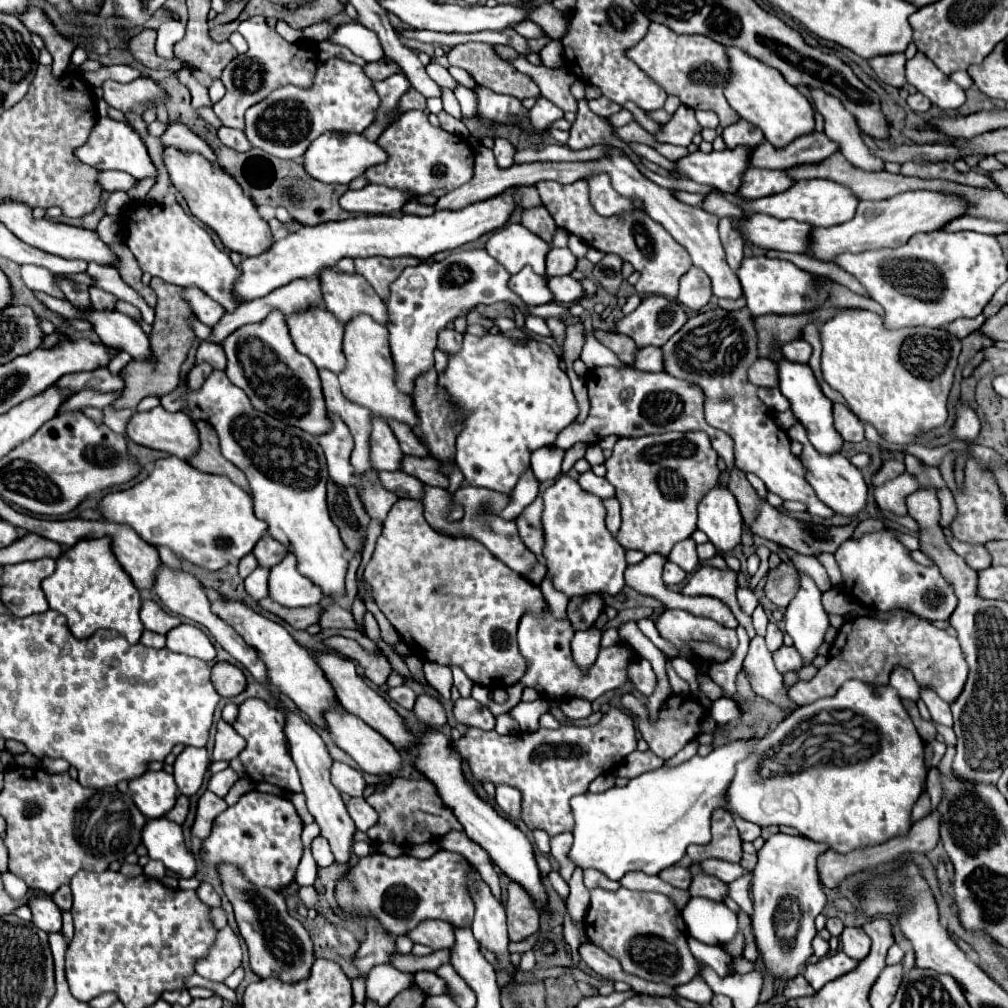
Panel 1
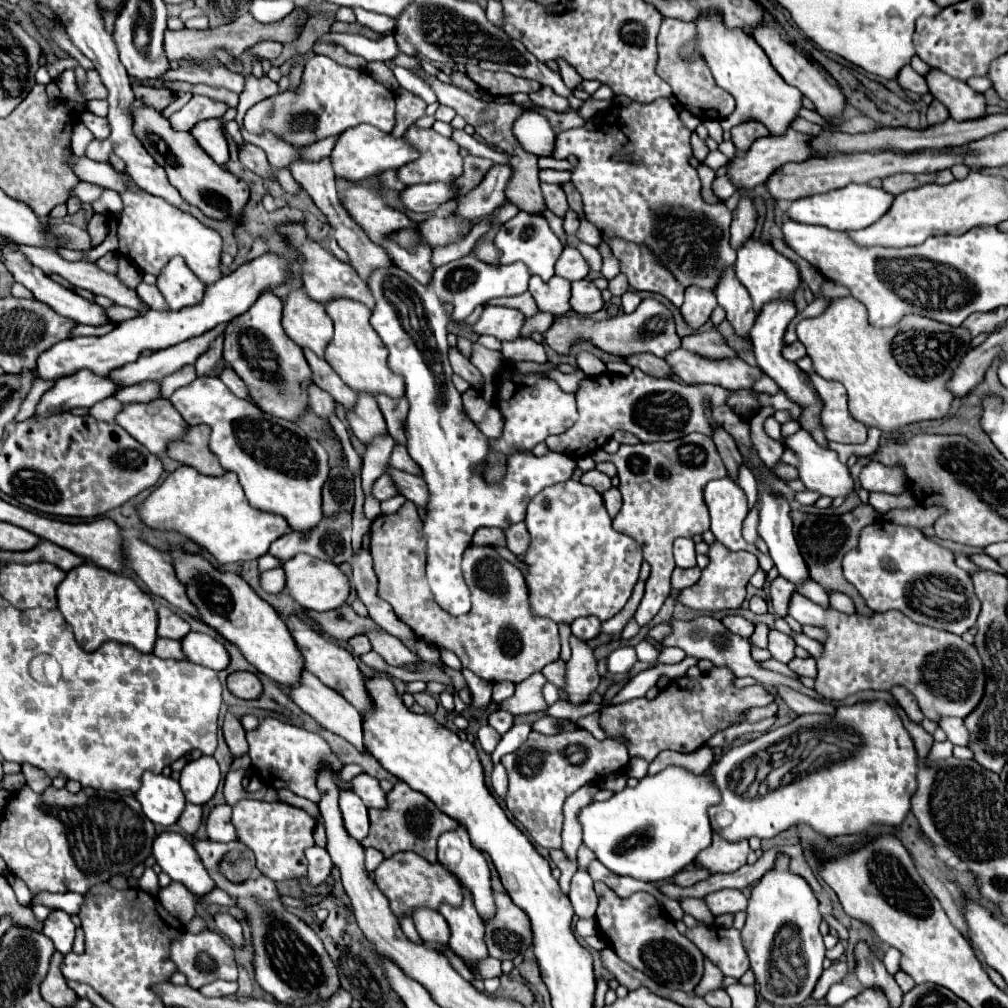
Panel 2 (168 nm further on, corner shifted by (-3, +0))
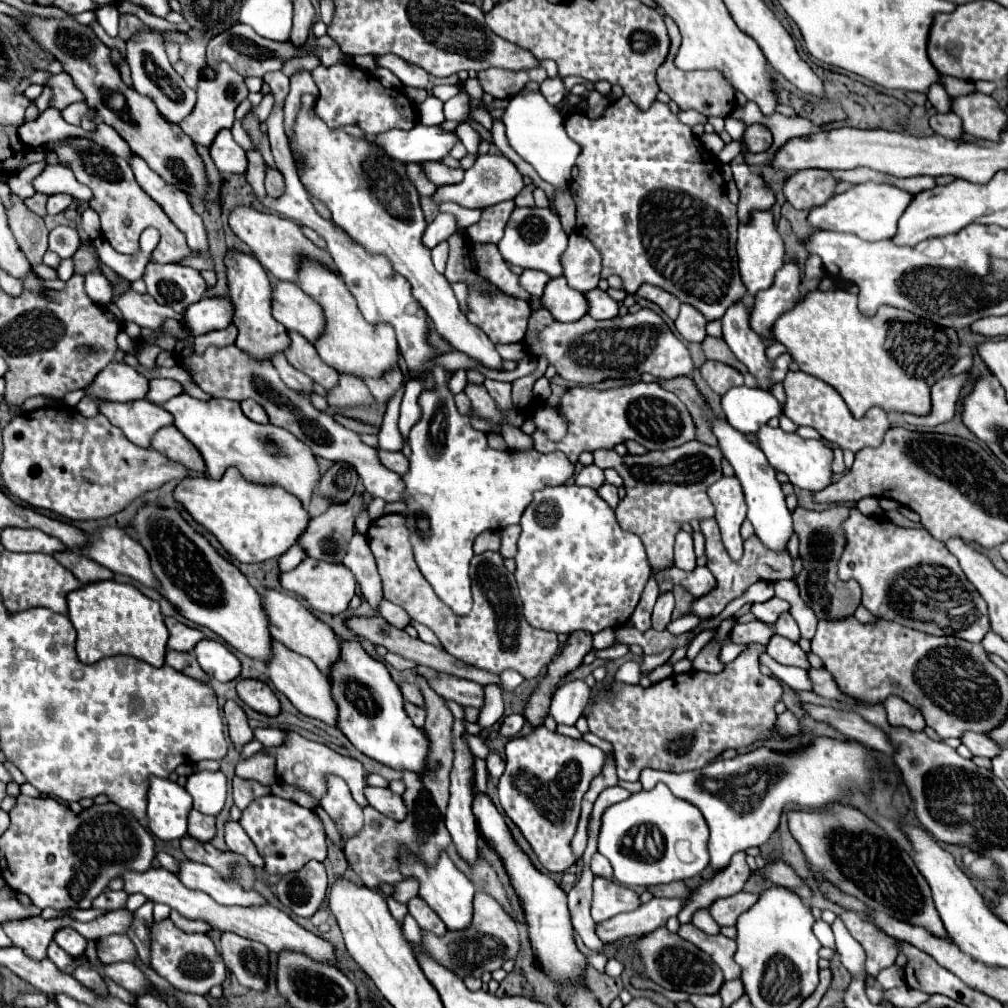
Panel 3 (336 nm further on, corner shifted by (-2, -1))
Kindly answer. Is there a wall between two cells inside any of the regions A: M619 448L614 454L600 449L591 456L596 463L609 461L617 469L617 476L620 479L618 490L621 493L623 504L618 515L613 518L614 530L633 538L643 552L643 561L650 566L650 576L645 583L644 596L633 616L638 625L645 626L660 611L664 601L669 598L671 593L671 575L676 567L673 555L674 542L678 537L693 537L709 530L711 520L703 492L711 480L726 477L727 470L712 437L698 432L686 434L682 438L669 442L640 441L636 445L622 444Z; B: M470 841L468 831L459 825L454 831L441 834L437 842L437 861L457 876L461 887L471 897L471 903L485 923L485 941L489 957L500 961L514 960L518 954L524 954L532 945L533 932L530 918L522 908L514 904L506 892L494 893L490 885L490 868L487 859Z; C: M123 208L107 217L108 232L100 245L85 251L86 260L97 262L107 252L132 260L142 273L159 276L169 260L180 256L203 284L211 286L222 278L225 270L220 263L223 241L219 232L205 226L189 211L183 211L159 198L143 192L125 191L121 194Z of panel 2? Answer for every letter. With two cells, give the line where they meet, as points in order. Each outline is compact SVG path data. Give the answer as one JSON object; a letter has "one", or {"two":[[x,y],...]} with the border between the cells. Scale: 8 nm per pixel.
{"A":"one","B":{"two":[[495,893],[493,895],[495,912],[485,923]]},"C":"one"}

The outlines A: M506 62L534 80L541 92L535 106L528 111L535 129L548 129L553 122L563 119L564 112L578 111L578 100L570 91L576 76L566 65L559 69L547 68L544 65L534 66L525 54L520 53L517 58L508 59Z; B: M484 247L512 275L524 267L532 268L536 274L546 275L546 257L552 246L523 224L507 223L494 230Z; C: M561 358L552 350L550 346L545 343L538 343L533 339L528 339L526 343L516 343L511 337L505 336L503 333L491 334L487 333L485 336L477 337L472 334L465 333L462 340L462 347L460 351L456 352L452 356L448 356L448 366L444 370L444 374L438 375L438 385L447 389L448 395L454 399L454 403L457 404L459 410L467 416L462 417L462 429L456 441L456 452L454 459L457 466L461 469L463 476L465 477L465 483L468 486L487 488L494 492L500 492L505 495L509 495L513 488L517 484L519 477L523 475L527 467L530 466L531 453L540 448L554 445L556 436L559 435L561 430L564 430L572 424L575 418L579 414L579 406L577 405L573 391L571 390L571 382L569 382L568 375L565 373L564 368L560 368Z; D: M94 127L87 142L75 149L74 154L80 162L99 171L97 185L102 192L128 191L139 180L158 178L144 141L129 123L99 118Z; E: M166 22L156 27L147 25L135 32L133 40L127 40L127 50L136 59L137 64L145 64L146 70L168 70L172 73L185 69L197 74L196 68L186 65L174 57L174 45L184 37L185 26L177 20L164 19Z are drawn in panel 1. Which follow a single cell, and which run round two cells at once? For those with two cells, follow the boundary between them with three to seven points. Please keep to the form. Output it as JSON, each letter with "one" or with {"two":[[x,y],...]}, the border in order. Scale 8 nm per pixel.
{"A":{"two":[[541,95],[547,97],[564,111]]},"B":"one","C":"one","D":{"two":[[99,171],[124,171],[137,181]]},"E":{"two":[[156,26],[156,53],[166,58],[174,57]]}}

